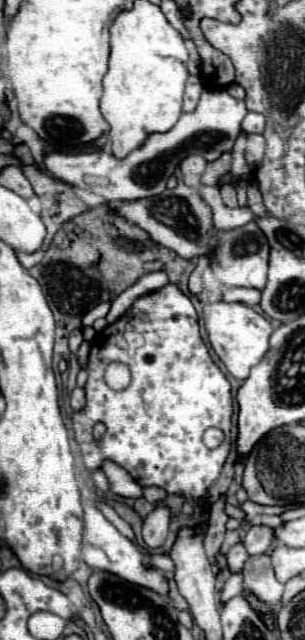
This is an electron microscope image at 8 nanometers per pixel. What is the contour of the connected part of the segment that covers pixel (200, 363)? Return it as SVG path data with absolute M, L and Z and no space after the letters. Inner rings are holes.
M168 284L152 294L140 296L120 320L108 324L100 334L94 336L86 370L88 370L88 382L84 386L86 406L72 414L74 438L80 446L86 470L92 474L102 466L104 460L112 460L124 470L128 470L128 474L140 486L160 486L168 494L176 494L188 500L204 496L206 490L212 486L212 482L220 476L220 470L232 448L230 428L232 428L234 402L228 378L214 364L206 344L200 338L198 316L190 298L184 296L180 288L174 284ZM110 362L122 362L130 366L132 372L130 388L116 392L106 386L104 368ZM96 422L104 422L108 428L100 440L96 440L92 434ZM210 426L216 426L226 432L222 446L216 450L208 450L202 442L202 434Z

